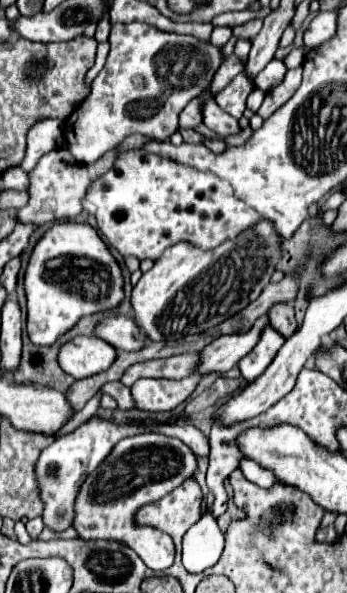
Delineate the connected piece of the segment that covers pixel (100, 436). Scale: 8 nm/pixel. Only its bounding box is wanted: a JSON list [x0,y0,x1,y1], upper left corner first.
[36,416,208,532]

